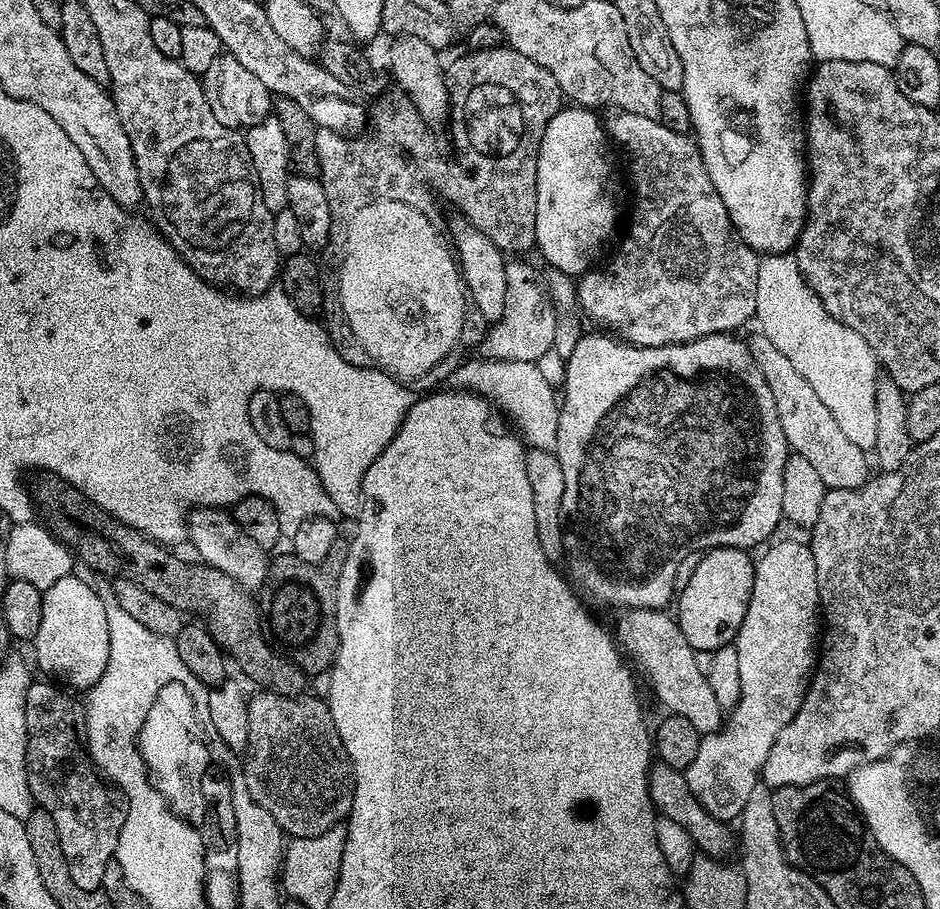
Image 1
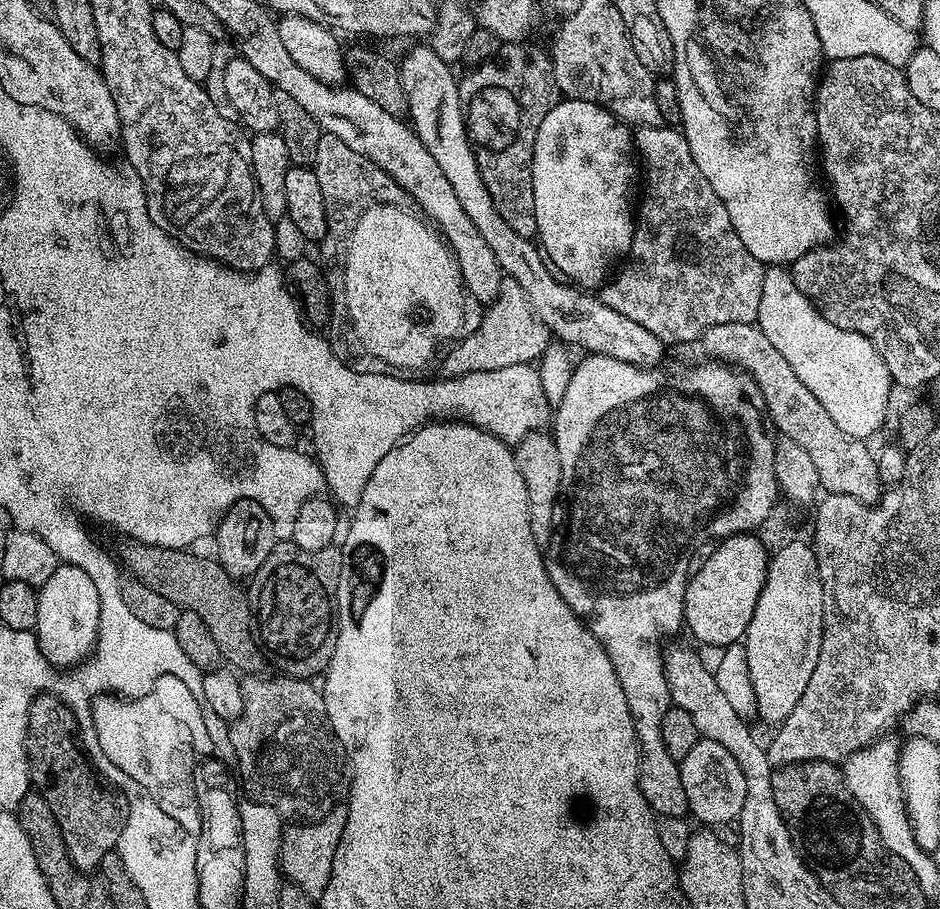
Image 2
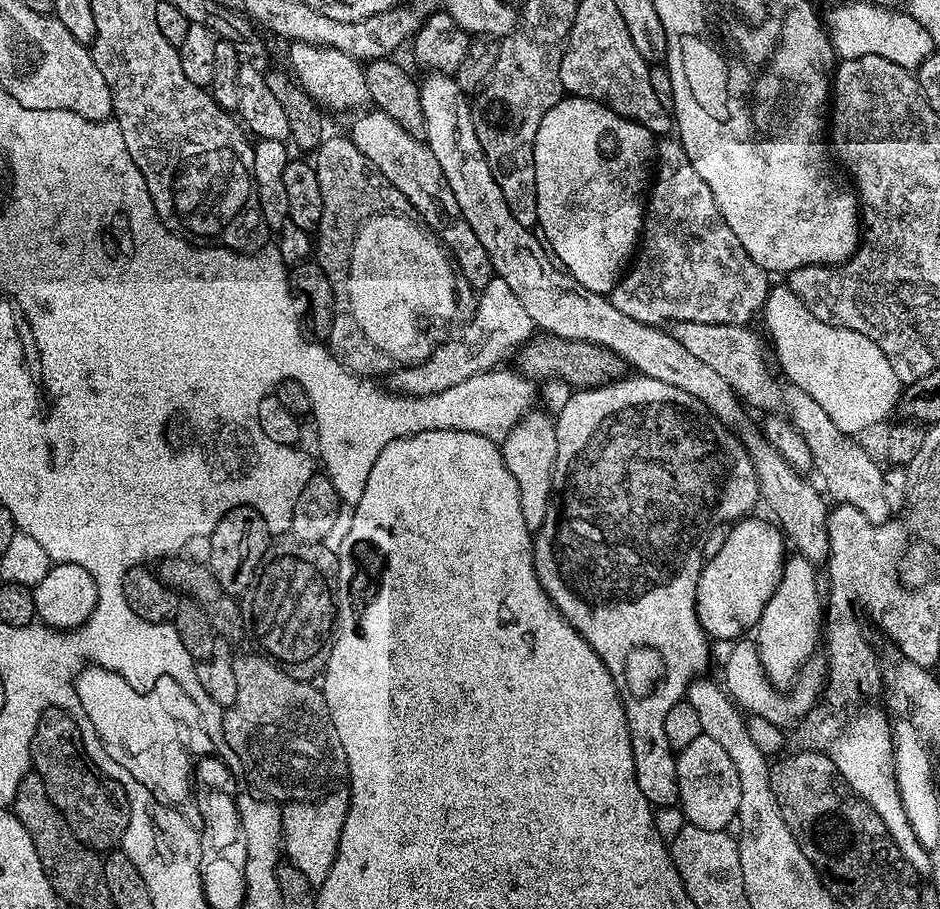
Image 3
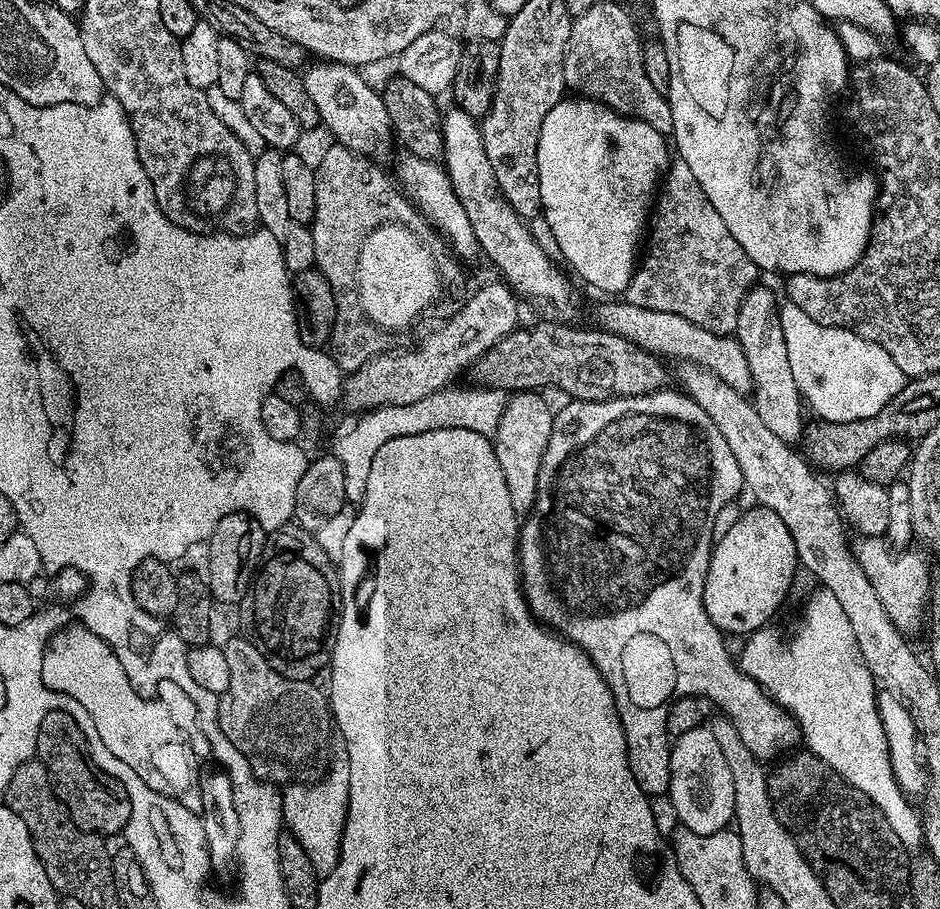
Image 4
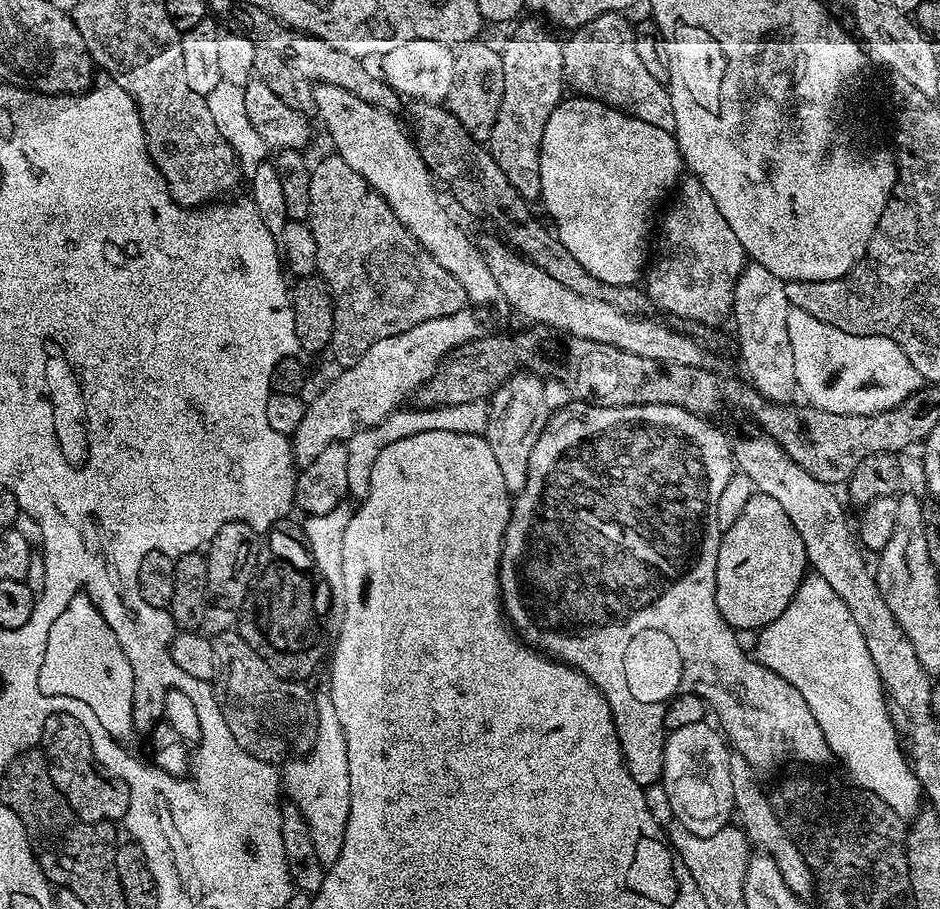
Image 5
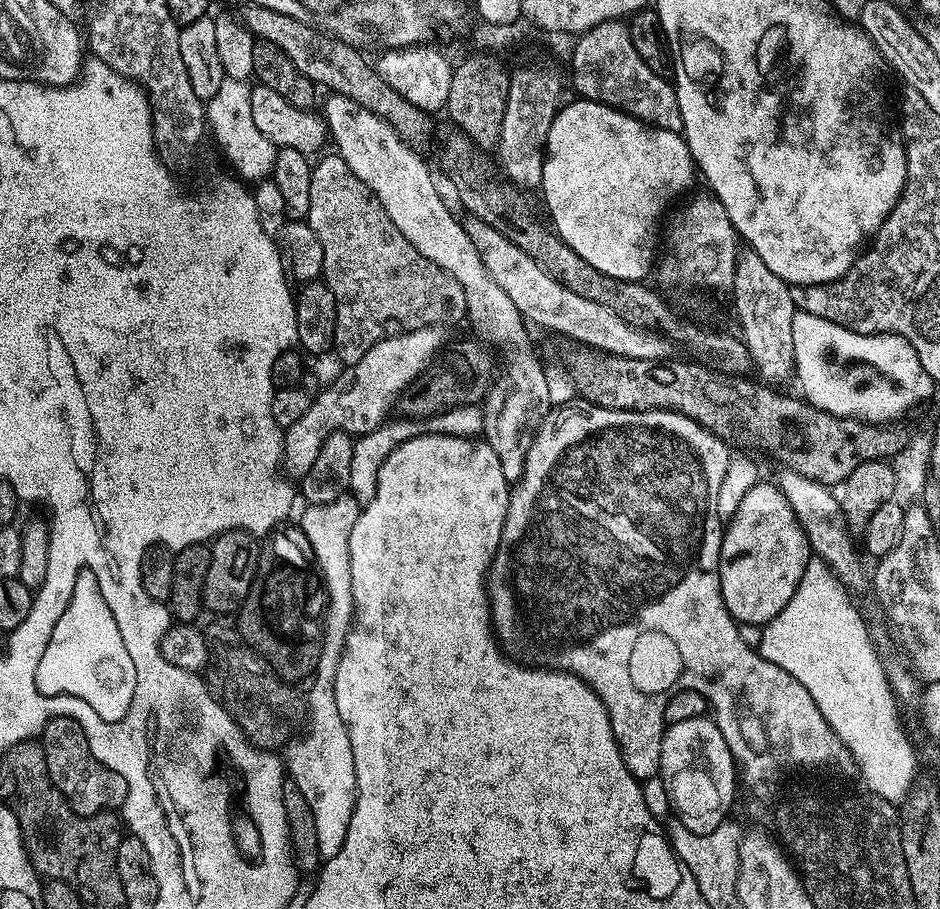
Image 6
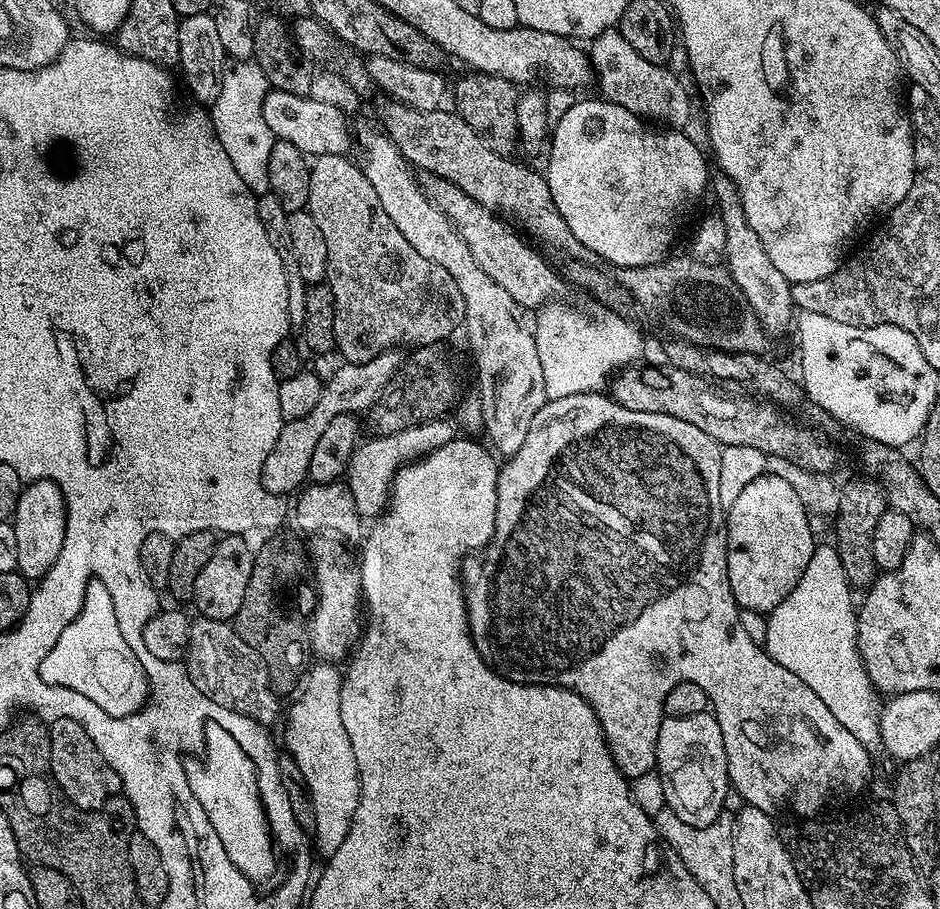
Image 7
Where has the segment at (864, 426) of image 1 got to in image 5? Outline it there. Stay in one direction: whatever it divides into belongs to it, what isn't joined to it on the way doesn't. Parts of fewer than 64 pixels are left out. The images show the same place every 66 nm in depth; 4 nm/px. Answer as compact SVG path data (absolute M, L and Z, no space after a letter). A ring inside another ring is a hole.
M797 308L789 311L786 330L790 330L790 347L794 349L796 386L811 407L834 414L873 416L898 406L922 387L918 370L902 346L890 338L846 334Z

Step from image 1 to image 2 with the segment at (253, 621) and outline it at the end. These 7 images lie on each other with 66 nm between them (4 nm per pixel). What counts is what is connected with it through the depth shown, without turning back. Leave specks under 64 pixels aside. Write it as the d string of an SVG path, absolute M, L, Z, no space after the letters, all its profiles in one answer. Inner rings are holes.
M135 542L125 545L123 567L128 567L127 571L154 590L155 594L168 598L185 612L196 612L198 618L210 626L210 634L214 634L214 642L218 642L221 657L237 673L260 674L265 671L266 657L254 631L248 593L230 574L226 574L219 559L207 560L204 556L195 556L192 550L182 548Z

